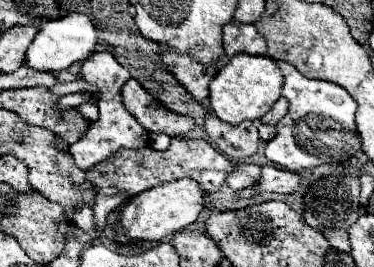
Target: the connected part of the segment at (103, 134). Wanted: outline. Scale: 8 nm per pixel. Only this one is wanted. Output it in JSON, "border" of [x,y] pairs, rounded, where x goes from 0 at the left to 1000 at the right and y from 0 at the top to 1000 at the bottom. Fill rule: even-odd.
{"border":[[[251,199],[251,206],[241,206],[241,221],[230,221],[214,273],[219,273],[219,288],[230,303],[246,303],[267,333],[267,356],[262,356],[267,363],[267,378],[262,378],[267,446],[241,464],[241,483],[225,498],[225,513],[209,536],[187,543],[187,573],[193,573],[198,603],[203,603],[203,618],[214,633],[235,640],[257,610],[267,610],[273,596],[289,596],[294,581],[305,581],[326,551],[342,551],[342,558],[396,551],[396,536],[401,536],[396,491],[326,393],[321,326],[348,296],[342,258],[332,258],[321,236],[310,236],[310,221],[294,199]]]}

